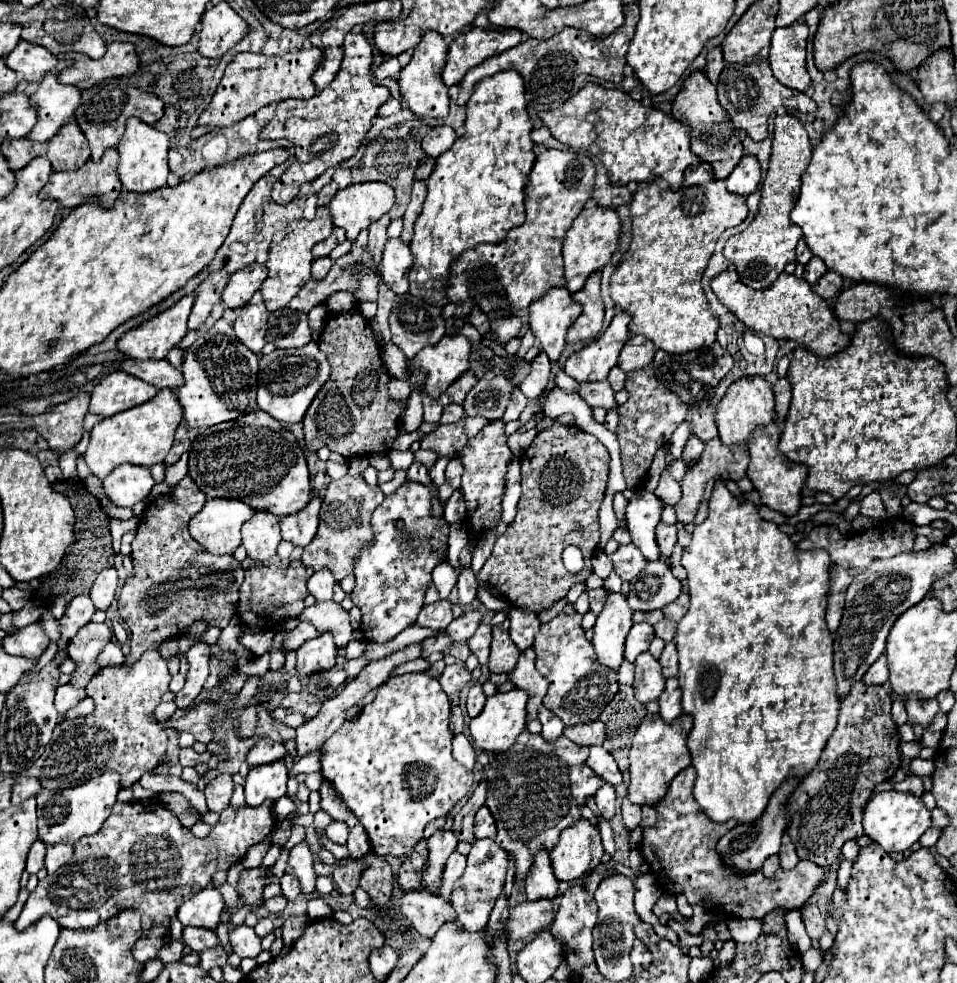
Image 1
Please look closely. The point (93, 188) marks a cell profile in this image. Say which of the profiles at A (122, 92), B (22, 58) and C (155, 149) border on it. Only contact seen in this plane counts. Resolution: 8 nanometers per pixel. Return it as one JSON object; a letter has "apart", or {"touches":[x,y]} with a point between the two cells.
{"A":{"touches":[102,154]},"B":"apart","C":{"touches":[117,168]}}

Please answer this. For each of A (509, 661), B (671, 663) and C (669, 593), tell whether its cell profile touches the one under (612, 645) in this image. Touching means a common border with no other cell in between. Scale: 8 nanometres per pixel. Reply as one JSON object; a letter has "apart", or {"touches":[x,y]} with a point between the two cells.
{"A":"apart","B":"apart","C":{"touches":[628,605]}}

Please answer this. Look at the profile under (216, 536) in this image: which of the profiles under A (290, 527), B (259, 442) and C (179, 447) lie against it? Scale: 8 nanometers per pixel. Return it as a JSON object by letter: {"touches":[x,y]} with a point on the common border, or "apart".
{"A":"apart","B":{"touches":[234,499]},"C":"apart"}

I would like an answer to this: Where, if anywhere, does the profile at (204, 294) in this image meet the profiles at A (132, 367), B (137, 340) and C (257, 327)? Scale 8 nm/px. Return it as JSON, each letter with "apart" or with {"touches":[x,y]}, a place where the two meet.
{"A":"apart","B":{"touches":[189,314]},"C":"apart"}

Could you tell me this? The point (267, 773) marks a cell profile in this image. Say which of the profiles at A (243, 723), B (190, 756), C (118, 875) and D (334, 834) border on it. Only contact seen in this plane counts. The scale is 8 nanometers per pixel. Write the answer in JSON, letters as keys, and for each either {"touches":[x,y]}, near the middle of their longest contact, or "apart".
{"A":"apart","B":"apart","C":{"touches":[260,803]},"D":"apart"}

